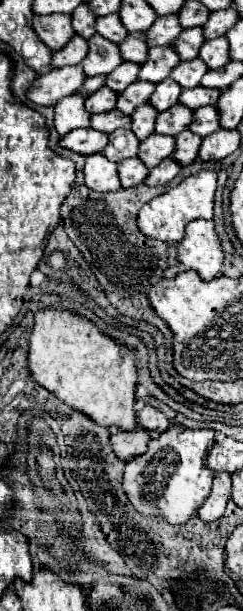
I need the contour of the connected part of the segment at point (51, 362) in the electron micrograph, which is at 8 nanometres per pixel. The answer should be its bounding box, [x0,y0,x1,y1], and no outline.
[27,310,135,430]

